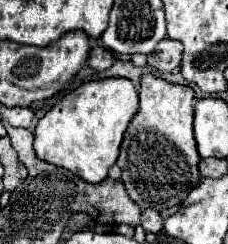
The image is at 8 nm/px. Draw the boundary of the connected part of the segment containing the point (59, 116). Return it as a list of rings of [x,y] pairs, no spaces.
[[[126,78],[94,80],[66,94],[52,110],[48,110],[34,130],[36,156],[54,166],[78,174],[90,184],[98,184],[108,176],[110,166],[118,158],[118,148],[128,122],[138,110],[138,92]]]

